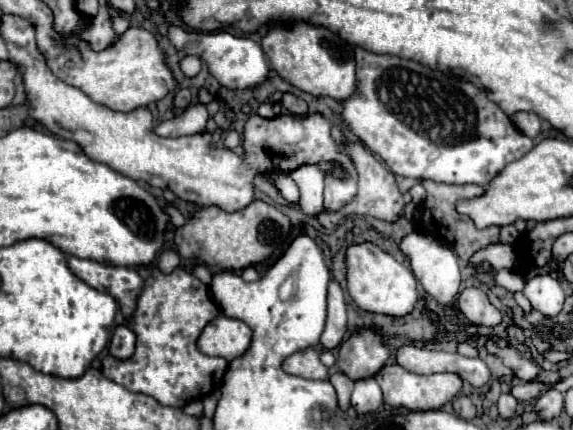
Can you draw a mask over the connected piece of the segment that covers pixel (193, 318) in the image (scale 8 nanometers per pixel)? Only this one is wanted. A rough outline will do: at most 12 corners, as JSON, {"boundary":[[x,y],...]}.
{"boundary":[[151,268],[129,322],[135,354],[109,380],[185,406],[221,386],[225,358],[197,350],[219,316],[183,268]]}

